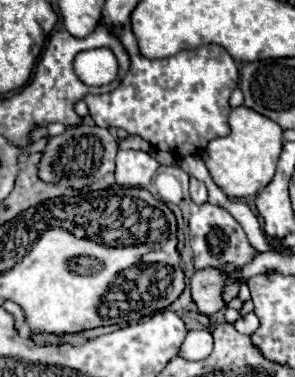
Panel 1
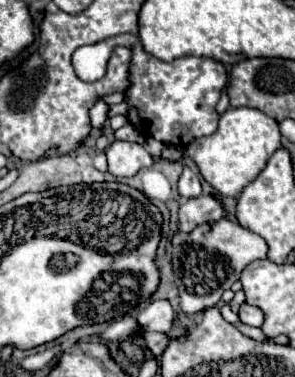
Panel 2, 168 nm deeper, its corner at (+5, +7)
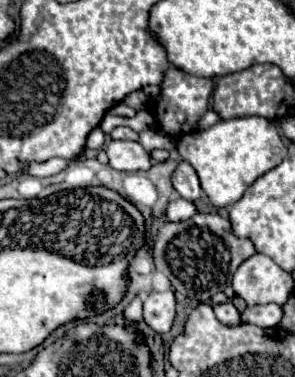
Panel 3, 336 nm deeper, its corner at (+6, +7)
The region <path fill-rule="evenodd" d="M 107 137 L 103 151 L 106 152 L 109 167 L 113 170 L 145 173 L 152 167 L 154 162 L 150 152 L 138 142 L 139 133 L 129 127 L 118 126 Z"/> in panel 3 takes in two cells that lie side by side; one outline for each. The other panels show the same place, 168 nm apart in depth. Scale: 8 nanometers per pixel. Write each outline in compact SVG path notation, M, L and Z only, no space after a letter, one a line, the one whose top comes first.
M118 126L115 127L110 134L108 134L108 139L111 140L125 140L125 141L137 141L139 138L139 133L136 133L129 127Z
M111 140L104 143L103 151L109 160L109 167L115 171L146 172L154 163L150 152L146 151L140 142Z

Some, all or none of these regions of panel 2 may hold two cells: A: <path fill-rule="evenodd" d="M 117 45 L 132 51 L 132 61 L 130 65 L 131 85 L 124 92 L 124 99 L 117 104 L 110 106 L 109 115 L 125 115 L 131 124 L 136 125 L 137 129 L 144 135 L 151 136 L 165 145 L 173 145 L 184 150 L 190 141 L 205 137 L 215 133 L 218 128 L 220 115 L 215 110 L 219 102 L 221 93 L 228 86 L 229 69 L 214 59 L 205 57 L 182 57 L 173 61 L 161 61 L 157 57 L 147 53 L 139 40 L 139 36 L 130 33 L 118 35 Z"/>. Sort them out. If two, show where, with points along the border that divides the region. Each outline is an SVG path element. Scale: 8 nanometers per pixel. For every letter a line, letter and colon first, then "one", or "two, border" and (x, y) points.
A: one

